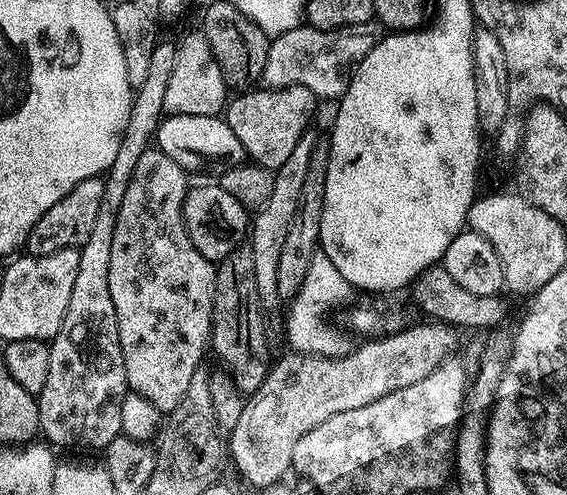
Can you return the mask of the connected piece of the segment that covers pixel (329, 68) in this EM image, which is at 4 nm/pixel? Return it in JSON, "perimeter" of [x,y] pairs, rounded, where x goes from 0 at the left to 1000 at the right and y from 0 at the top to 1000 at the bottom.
{"perimeter":[[[660,40],[608,61],[561,61],[545,48],[524,53],[478,83],[460,164],[480,182],[534,174],[554,188],[556,200],[601,200],[617,168],[617,152],[635,121],[656,105],[656,97],[675,73],[675,55]]]}

